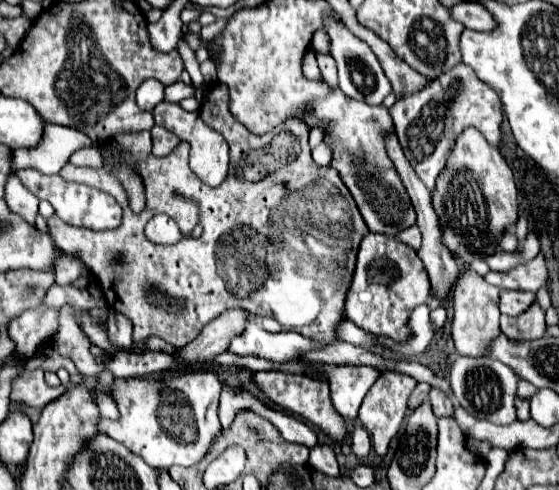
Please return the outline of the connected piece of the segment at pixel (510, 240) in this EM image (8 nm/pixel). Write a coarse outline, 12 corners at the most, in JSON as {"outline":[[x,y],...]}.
{"outline":[[505,229],[497,251],[521,251],[517,235]]}

